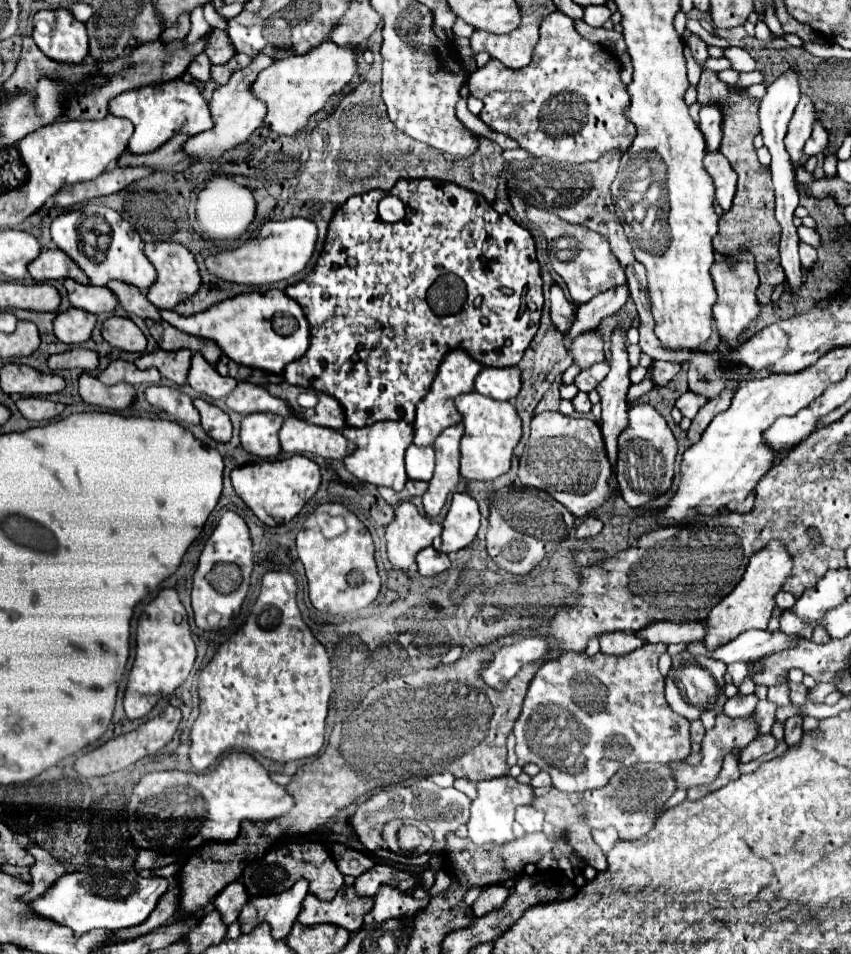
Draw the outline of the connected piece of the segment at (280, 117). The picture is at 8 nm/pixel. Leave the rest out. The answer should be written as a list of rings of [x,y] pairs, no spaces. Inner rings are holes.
[[[324,40],[316,50],[302,56],[288,56],[276,60],[270,68],[266,68],[252,86],[252,92],[266,102],[266,126],[280,136],[298,134],[308,118],[316,114],[326,100],[340,92],[356,74],[356,46],[338,46],[332,40]]]

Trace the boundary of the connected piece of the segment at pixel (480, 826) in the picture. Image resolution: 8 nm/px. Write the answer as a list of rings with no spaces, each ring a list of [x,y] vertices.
[[[498,776],[492,780],[478,782],[478,796],[472,800],[472,812],[468,820],[468,838],[474,844],[506,844],[514,840],[512,824],[514,824],[514,812],[518,806],[530,806],[534,800],[534,788],[530,784],[520,784],[512,776]]]

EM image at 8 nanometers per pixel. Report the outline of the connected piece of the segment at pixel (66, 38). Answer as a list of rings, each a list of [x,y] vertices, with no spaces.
[[[68,8],[40,10],[34,16],[34,42],[52,60],[80,64],[88,54],[86,26]]]

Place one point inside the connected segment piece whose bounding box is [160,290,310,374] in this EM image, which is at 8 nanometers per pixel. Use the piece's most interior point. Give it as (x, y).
(267, 330)

